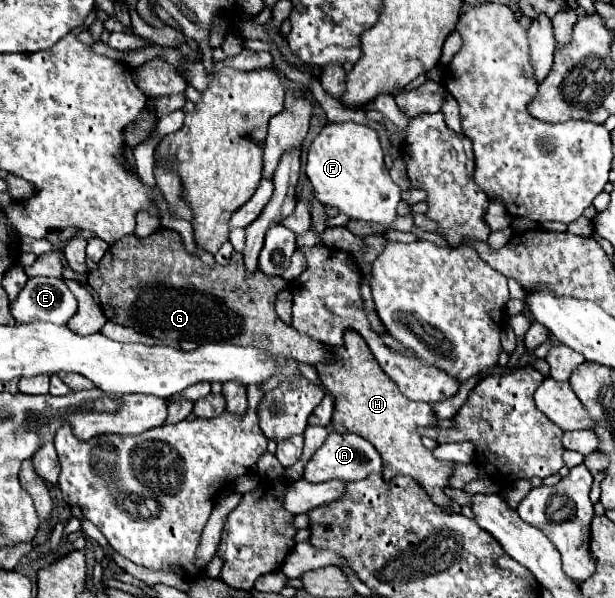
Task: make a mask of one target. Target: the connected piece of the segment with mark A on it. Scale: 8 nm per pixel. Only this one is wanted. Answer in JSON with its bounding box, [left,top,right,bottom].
[304,431,382,483]

